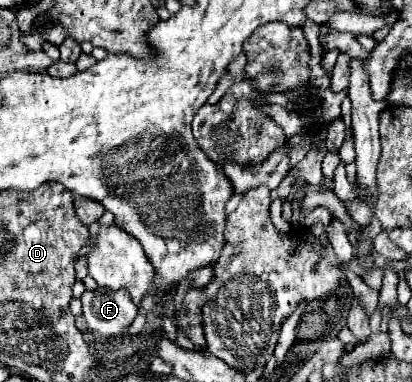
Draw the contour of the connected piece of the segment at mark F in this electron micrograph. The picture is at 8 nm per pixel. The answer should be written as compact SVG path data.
M96 288L92 292L86 290L80 300L88 328L102 336L124 334L138 314L138 306L124 288Z

